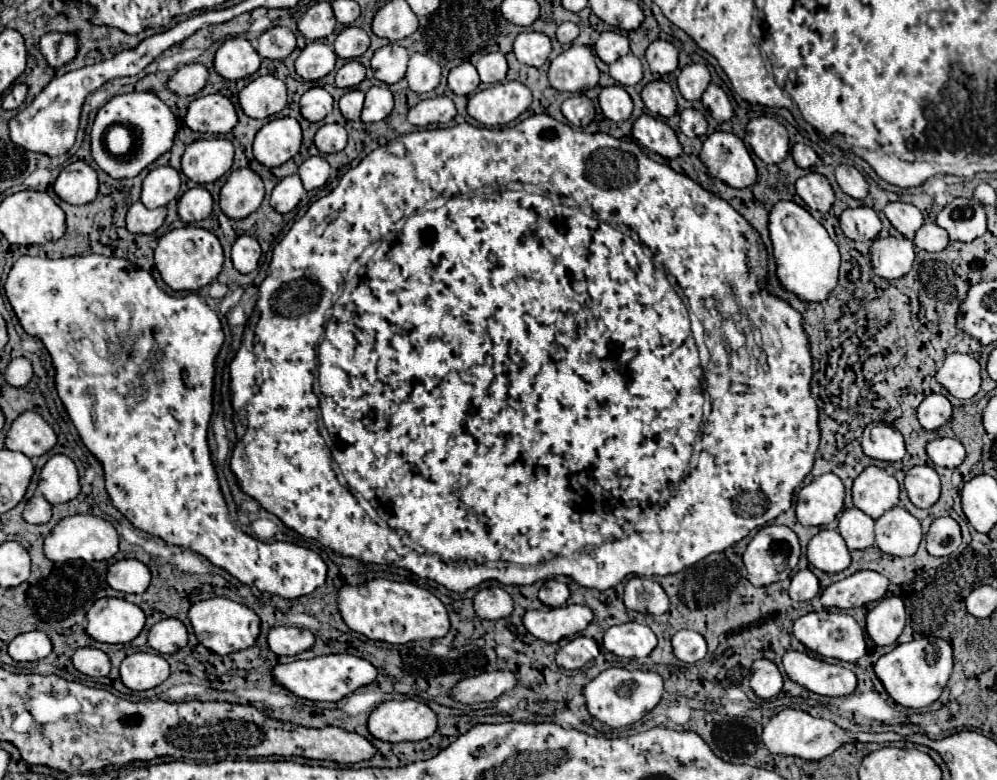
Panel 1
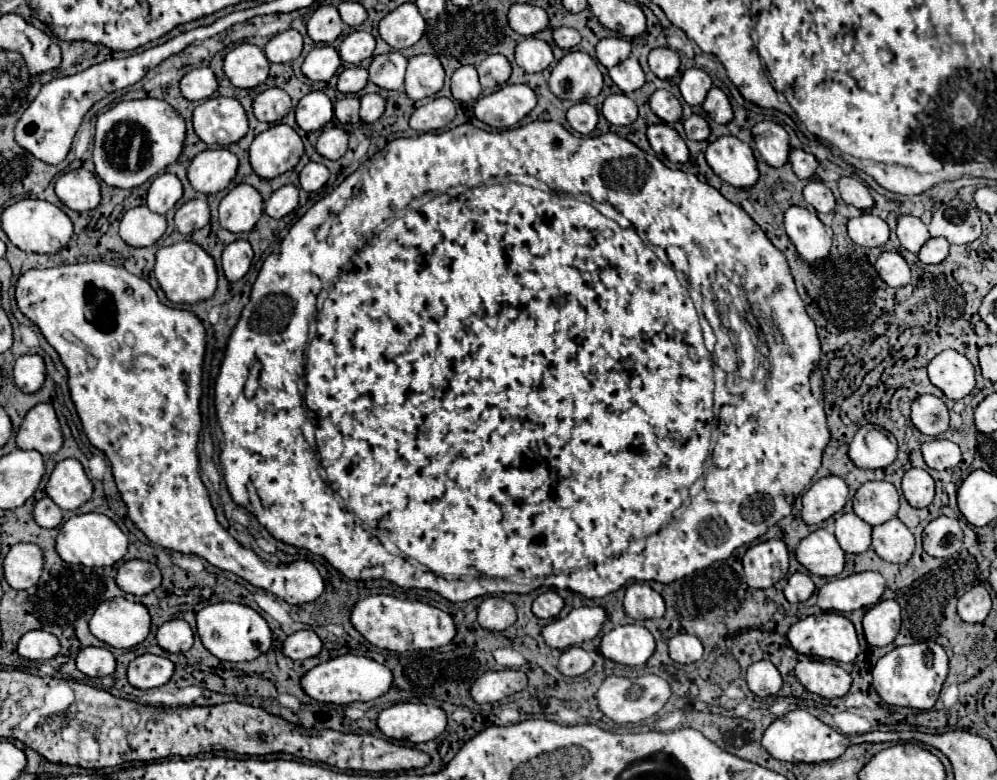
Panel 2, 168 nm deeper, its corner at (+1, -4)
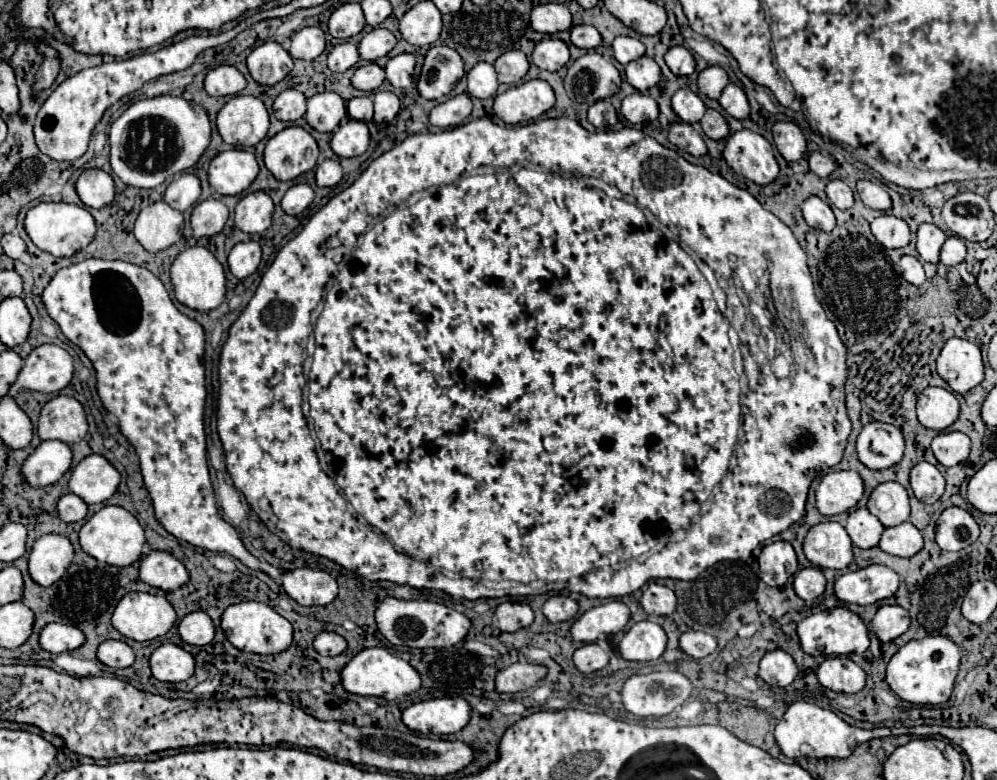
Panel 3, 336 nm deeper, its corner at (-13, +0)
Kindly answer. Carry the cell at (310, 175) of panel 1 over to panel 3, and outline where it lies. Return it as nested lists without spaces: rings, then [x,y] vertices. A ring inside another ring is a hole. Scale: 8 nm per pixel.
[[[324,159],[318,167],[316,167],[316,185],[318,187],[332,187],[336,183],[340,183],[344,171],[340,167],[338,161],[334,159]]]

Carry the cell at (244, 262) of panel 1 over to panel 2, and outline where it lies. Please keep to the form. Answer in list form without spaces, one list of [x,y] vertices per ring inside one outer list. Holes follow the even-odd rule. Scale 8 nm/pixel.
[[[234,241],[230,245],[224,247],[222,251],[222,271],[226,275],[228,281],[238,281],[246,275],[246,271],[250,269],[252,263],[252,247],[248,241]]]

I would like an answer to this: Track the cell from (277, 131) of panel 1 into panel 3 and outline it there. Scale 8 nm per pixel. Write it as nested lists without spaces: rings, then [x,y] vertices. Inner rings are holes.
[[[286,127],[268,139],[264,163],[278,181],[288,181],[316,167],[318,145],[302,127]]]

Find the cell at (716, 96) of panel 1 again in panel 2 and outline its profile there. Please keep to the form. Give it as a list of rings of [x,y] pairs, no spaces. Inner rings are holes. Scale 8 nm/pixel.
[[[712,87],[708,91],[708,97],[704,101],[704,111],[706,115],[716,121],[716,123],[728,123],[732,121],[732,107],[730,107],[730,101],[728,97],[718,89],[718,87]]]

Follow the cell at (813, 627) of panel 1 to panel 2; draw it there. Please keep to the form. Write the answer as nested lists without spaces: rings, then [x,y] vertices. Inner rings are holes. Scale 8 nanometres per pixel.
[[[826,611],[820,615],[810,615],[810,617],[800,619],[798,623],[790,627],[788,641],[798,653],[820,657],[820,659],[842,661],[842,663],[854,661],[856,655],[860,653],[860,645],[858,645],[858,637],[856,637],[852,621],[848,621],[844,615],[834,613],[834,611]]]

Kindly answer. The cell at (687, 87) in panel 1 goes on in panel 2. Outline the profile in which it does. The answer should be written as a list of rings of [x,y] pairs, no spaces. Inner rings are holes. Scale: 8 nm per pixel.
[[[686,69],[682,73],[682,81],[678,87],[688,105],[702,105],[706,99],[706,93],[712,87],[712,79],[702,69]]]

